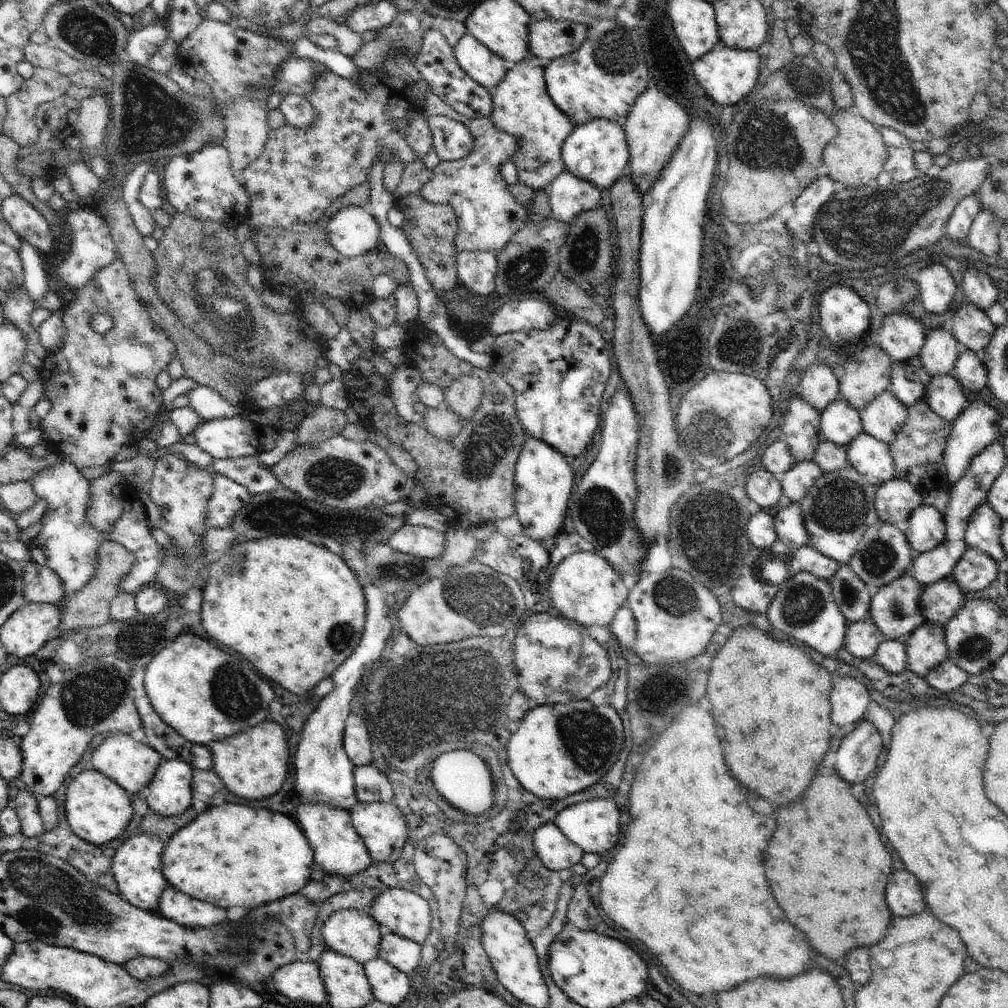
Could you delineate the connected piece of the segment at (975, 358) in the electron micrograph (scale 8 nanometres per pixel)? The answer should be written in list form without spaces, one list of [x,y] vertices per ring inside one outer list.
[[[962,348],[955,363],[952,375],[964,389],[979,392],[987,386],[987,369],[983,366],[981,355]]]

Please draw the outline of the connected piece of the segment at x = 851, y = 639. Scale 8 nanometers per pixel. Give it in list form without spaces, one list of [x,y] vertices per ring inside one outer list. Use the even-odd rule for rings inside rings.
[[[866,614],[861,620],[849,624],[843,647],[854,657],[871,659],[885,640],[882,632],[874,623],[873,617]]]

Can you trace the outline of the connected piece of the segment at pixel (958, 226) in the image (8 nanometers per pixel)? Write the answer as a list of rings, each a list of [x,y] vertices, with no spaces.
[[[973,194],[963,197],[944,227],[944,237],[960,241],[967,237],[974,218],[982,209],[980,196]]]

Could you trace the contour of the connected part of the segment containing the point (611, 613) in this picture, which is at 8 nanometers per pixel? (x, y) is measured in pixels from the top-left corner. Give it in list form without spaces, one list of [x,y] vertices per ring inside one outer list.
[[[591,550],[572,554],[559,563],[551,577],[548,594],[561,617],[577,621],[584,627],[606,627],[611,625],[616,612],[627,603],[629,590],[618,572]]]

